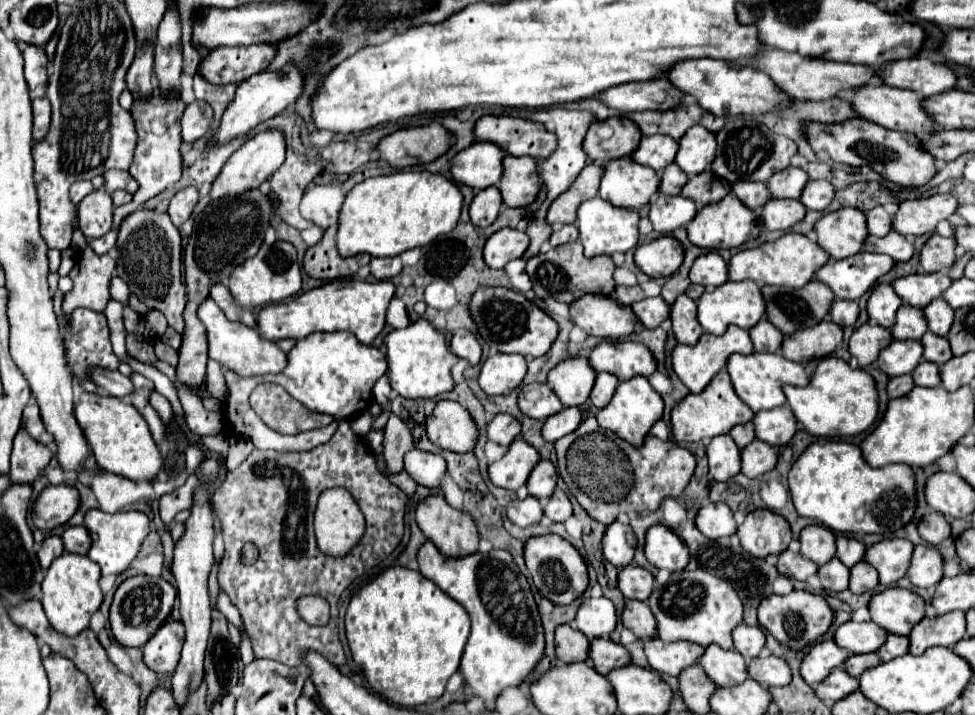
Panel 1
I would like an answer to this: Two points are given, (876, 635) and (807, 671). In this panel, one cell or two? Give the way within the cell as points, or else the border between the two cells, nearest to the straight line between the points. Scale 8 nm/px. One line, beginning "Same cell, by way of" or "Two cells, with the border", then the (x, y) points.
Two cells, with the border (834, 640), (837, 645), (840, 645), (841, 647), (848, 649), (850, 654)

